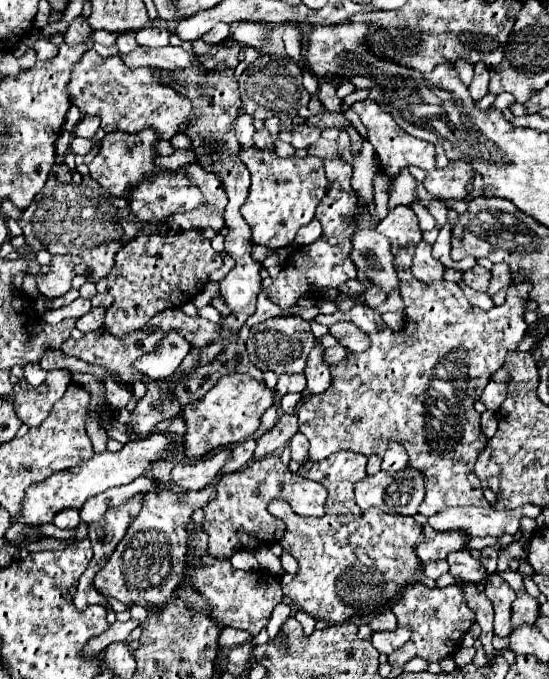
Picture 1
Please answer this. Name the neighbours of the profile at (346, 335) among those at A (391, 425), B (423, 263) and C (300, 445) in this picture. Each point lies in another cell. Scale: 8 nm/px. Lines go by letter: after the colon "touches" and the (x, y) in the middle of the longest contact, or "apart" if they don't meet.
A: touches (360, 329)
B: apart
C: apart

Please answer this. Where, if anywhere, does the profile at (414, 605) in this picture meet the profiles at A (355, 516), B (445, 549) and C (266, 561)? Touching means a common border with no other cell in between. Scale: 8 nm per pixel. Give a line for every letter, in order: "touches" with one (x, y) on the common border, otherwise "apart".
A: touches (402, 592)
B: apart
C: apart

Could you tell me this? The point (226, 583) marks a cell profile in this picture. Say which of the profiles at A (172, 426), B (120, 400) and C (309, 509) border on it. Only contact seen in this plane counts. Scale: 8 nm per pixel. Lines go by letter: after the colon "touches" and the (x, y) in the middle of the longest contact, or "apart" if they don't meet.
A: apart
B: apart
C: touches (215, 557)

